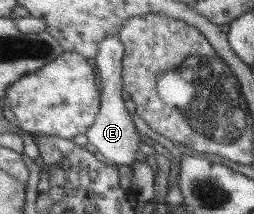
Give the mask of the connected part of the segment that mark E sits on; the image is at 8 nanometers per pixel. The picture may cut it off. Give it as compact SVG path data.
M117 35L104 36L98 42L98 53L94 57L96 75L100 80L99 110L92 125L83 133L87 141L96 147L100 160L111 165L132 165L136 162L140 138L131 119L132 108L121 97L120 77L123 43Z

